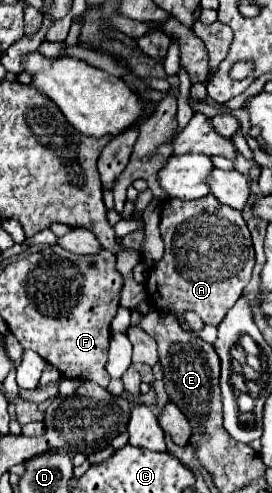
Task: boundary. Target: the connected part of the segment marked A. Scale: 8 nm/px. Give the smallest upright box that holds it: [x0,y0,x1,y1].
[146,195,256,325]

